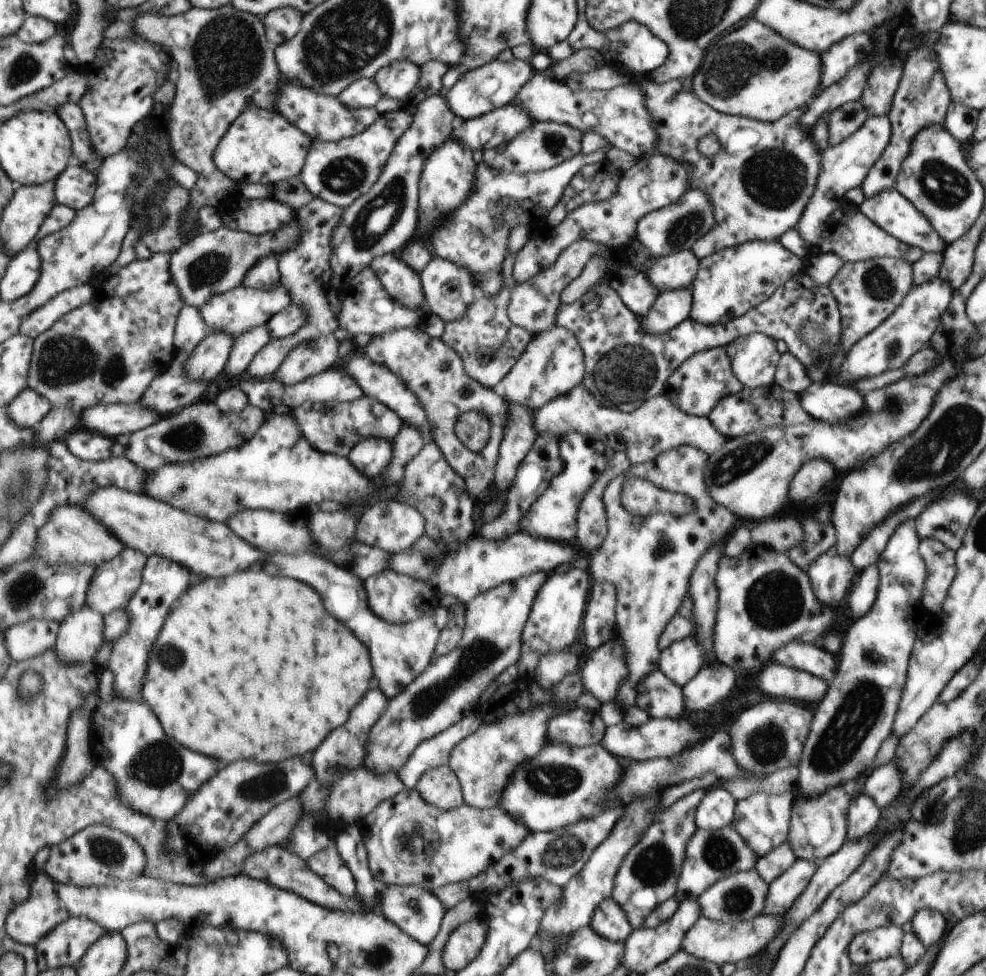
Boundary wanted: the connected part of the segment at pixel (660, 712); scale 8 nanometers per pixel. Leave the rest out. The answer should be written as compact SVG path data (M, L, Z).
M660 668L645 678L641 690L637 692L636 705L651 718L680 719L688 711L684 688Z

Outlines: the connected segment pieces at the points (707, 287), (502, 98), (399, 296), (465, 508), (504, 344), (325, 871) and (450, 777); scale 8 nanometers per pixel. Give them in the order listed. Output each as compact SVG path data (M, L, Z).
M753 240L718 251L699 261L697 276L691 284L693 305L689 317L708 326L726 324L772 297L785 285L787 277L803 269L803 259L788 252L778 241Z
M514 59L511 62L496 60L482 66L482 68L466 71L446 94L448 106L456 114L459 121L475 119L483 114L492 113L493 110L501 109L503 106L512 103L520 90L532 80L533 67L529 60Z
M382 254L376 256L369 266L376 271L385 289L402 306L410 310L424 310L426 298L419 273L410 268L400 256L395 254Z
M426 442L420 453L405 468L405 477L397 488L395 500L417 508L426 517L426 534L435 542L458 544L472 536L472 512L474 502L470 500L467 486L461 475L452 470L452 464L445 458L441 448L432 442Z
M505 287L497 297L492 298L484 296L480 289L477 289L476 294L477 301L466 312L466 318L445 323L441 339L461 356L464 370L470 378L492 389L516 366L533 335L526 328L516 326L508 316L512 294L510 288Z
M338 844L318 852L314 858L308 860L310 868L326 879L330 886L341 890L346 896L356 894L356 877L348 867L346 859L342 856Z
M449 765L427 770L415 789L426 802L440 810L458 809L465 804L461 781Z

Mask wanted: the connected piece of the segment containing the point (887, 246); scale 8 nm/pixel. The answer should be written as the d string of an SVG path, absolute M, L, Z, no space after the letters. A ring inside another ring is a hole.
M843 206L834 210L834 214L826 222L826 230L818 238L819 252L836 254L845 263L870 260L871 258L894 257L906 259L909 263L918 262L924 251L921 248L910 246L901 239L894 238L879 226L876 226L866 215L860 211L846 210Z

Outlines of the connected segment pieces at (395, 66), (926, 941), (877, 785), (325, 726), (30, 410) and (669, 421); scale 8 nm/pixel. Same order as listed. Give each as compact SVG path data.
M401 59L388 66L382 67L377 72L377 85L381 87L381 93L385 98L404 100L408 96L420 78L420 67L417 63Z
M924 909L912 920L913 933L926 948L936 946L948 933L950 926L945 915L937 910Z
M895 759L870 772L864 784L864 794L870 796L878 808L888 806L902 789L902 772L898 770Z
M254 566L252 570L228 578L208 578L202 584L192 586L190 592L184 594L184 598L180 600L180 606L170 614L170 622L166 622L165 629L162 630L161 637L154 646L152 658L154 662L150 661L149 677L146 678L143 699L153 707L162 721L164 730L184 746L204 752L208 756L222 758L224 762L234 762L242 758L258 760L258 762L282 762L314 752L332 734L334 728L346 724L348 712L366 692L372 678L372 666L364 644L346 628L346 624L342 624L326 610L322 596L304 582L268 574L263 566L262 568Z
M28 387L12 404L10 404L10 418L20 428L38 428L42 421L52 412L50 399L42 396L37 390Z
M582 383L571 388L568 394L550 400L542 408L536 408L534 428L538 435L554 434L560 438L570 430L588 435L600 440L612 452L624 451L634 465L653 461L662 453L682 445L696 446L712 457L730 440L713 425L710 418L686 414L664 394L650 398L636 410L618 410L599 403Z

